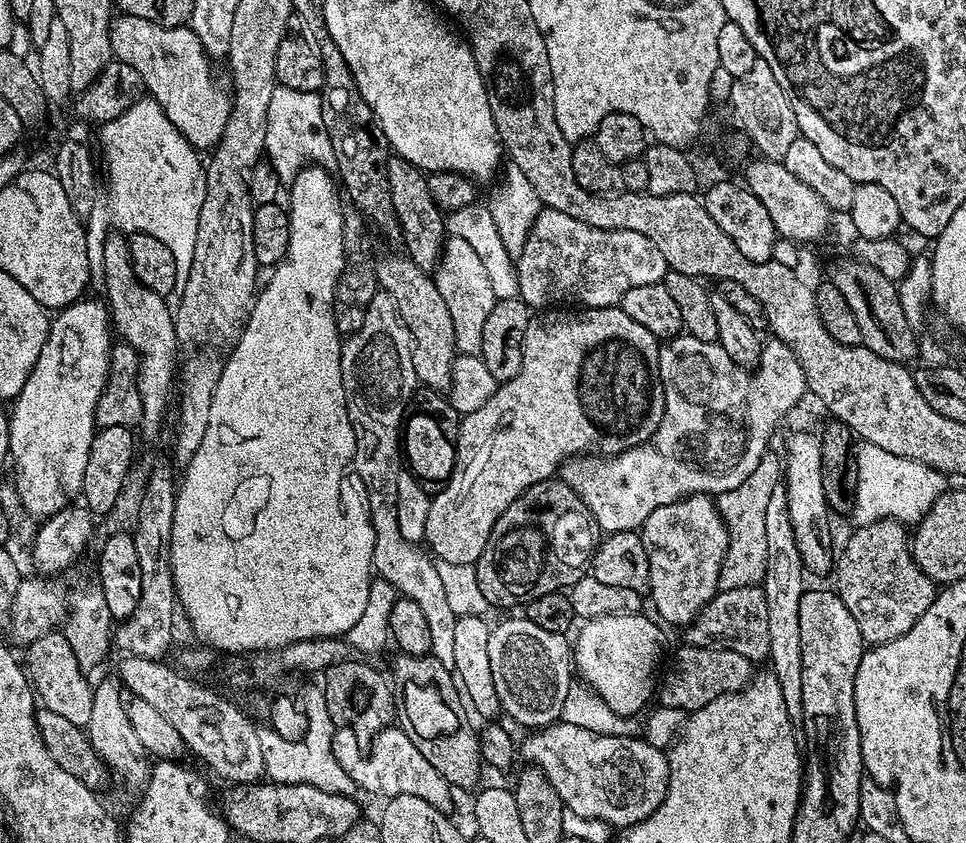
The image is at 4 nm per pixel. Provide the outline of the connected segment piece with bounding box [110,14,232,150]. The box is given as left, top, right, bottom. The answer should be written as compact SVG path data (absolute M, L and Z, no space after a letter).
M123 14L112 21L110 30L112 55L138 70L147 95L162 106L166 118L197 150L211 150L222 138L232 113L232 97L212 77L213 61L206 54L202 42L191 27L167 28L146 18L134 18Z

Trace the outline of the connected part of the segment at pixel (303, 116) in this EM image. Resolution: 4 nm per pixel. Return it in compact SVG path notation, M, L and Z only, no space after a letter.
M277 86L270 98L270 110L266 114L266 160L272 165L281 185L290 186L303 168L319 166L331 169L335 165L334 146L326 130L326 118L322 118L320 92L290 90Z

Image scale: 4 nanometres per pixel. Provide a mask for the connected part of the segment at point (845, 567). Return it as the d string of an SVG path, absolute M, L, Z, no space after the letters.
M875 520L855 531L835 557L834 591L846 602L846 610L854 614L865 645L885 644L906 634L930 610L938 586L912 557L909 529L899 520Z

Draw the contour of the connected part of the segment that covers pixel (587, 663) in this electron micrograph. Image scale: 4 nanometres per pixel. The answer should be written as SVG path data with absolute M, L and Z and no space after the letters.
M640 612L603 615L587 620L573 643L573 665L579 677L602 697L610 710L625 718L632 718L635 712L643 713L649 707L648 700L655 693L663 661L665 629L644 615Z

